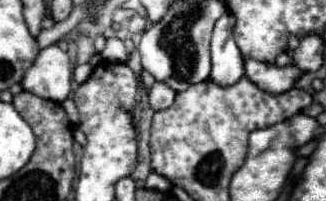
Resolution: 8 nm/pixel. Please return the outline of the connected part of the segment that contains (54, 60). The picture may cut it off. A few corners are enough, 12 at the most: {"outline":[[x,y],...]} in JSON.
{"outline":[[59,45],[39,51],[21,87],[65,101],[73,65]]}

